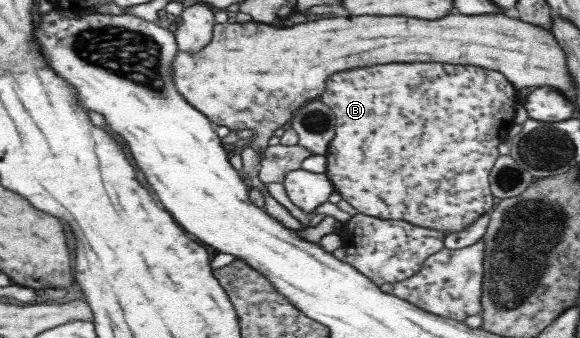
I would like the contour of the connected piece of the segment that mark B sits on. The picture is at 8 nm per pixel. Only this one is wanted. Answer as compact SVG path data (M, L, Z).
M411 62L411 64L375 64L365 68L353 68L327 78L327 88L319 95L320 101L332 110L334 137L329 141L321 162L326 165L324 173L334 191L348 202L358 213L383 220L403 220L413 226L438 230L445 234L459 232L493 206L493 196L488 185L488 174L498 157L497 144L507 138L513 123L513 112L517 106L517 90L499 72L477 66L460 66L441 62Z

